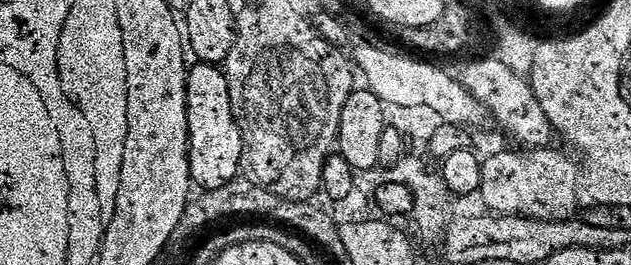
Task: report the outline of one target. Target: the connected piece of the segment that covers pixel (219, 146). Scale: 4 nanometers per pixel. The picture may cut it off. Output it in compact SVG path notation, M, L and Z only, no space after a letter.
M199 62L187 73L187 142L191 178L200 189L224 186L240 175L243 132L234 120L231 92L222 67Z

